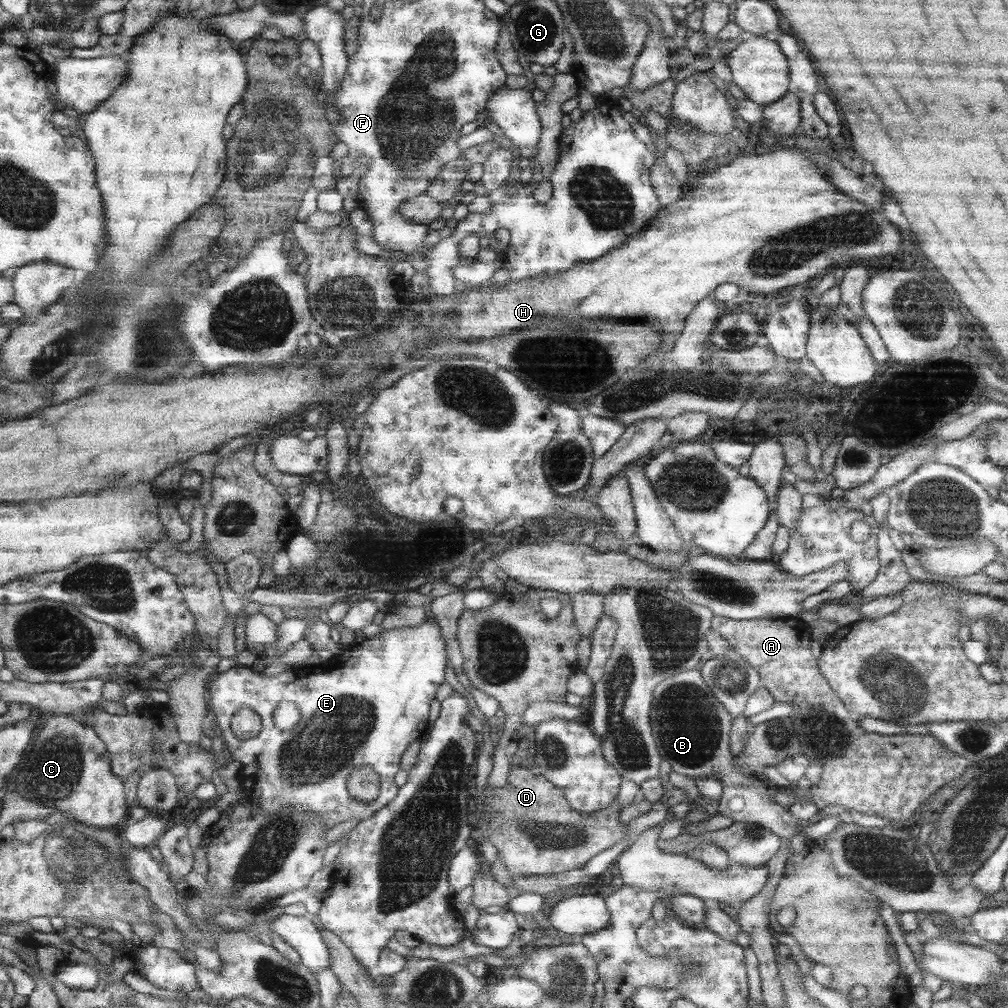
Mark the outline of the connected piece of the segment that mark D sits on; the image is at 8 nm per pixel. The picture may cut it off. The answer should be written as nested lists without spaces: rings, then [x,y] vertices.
[[[524,764],[510,770],[507,783],[501,789],[487,785],[483,793],[489,810],[488,840],[512,874],[550,875],[583,868],[591,858],[613,848],[629,834],[627,823],[619,822],[622,808],[618,798],[606,810],[583,815],[571,808],[563,789],[557,788],[546,776],[533,774],[530,766]]]

